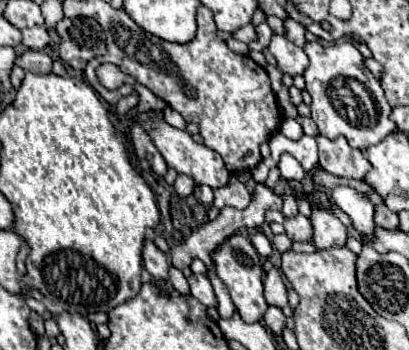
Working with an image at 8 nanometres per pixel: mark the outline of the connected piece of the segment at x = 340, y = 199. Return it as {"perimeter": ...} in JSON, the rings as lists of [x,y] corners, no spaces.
{"perimeter":[[[337,186],[331,190],[331,200],[351,216],[353,228],[359,234],[371,234],[375,230],[375,204],[365,194],[349,186]]]}

